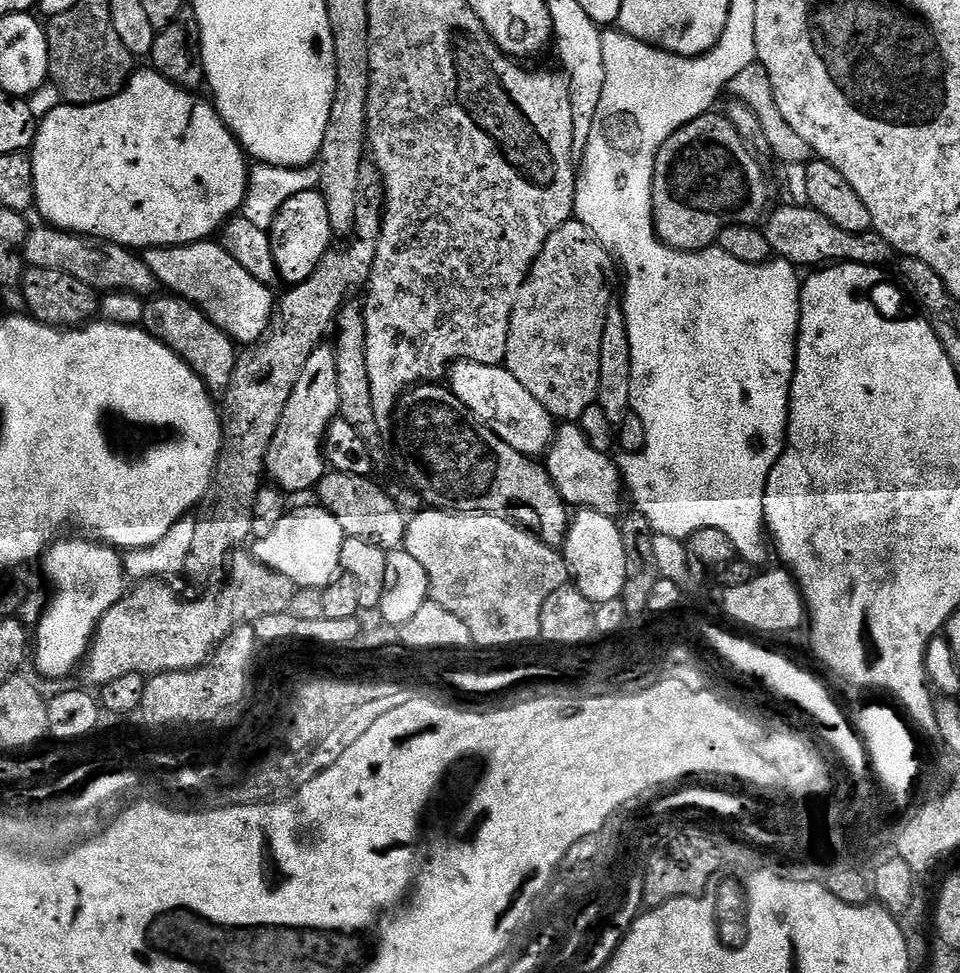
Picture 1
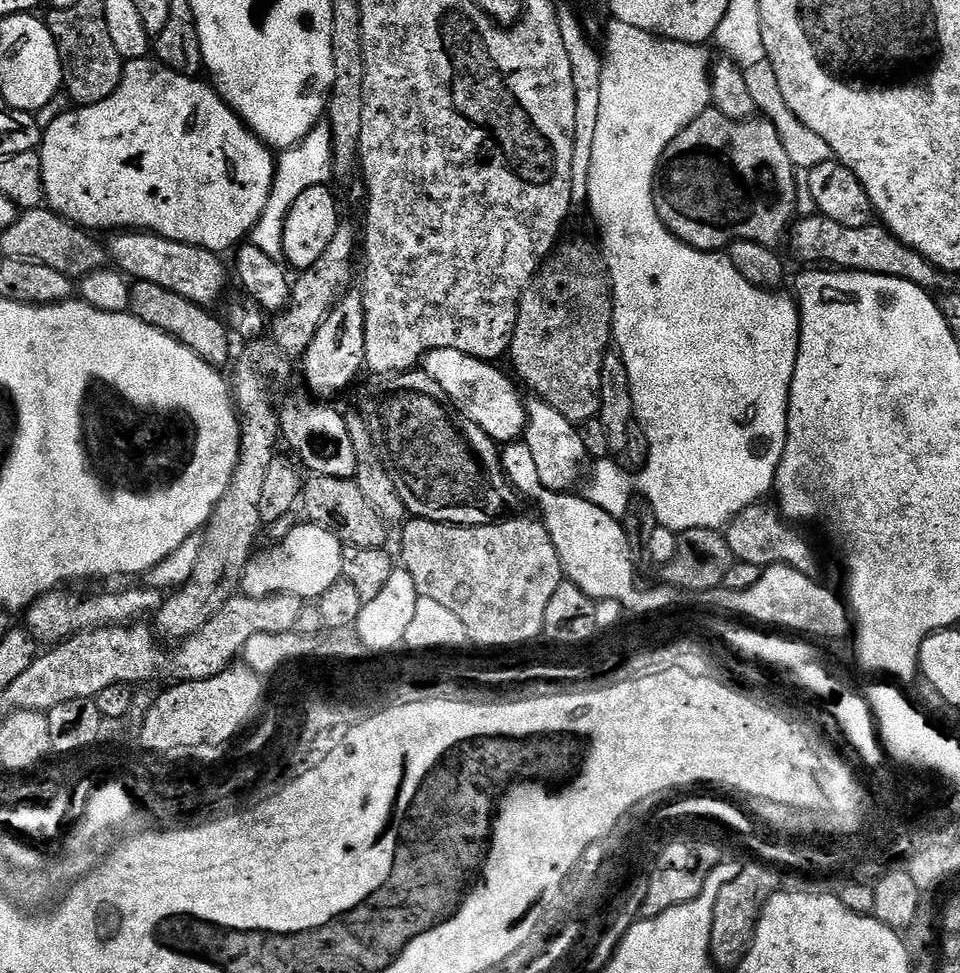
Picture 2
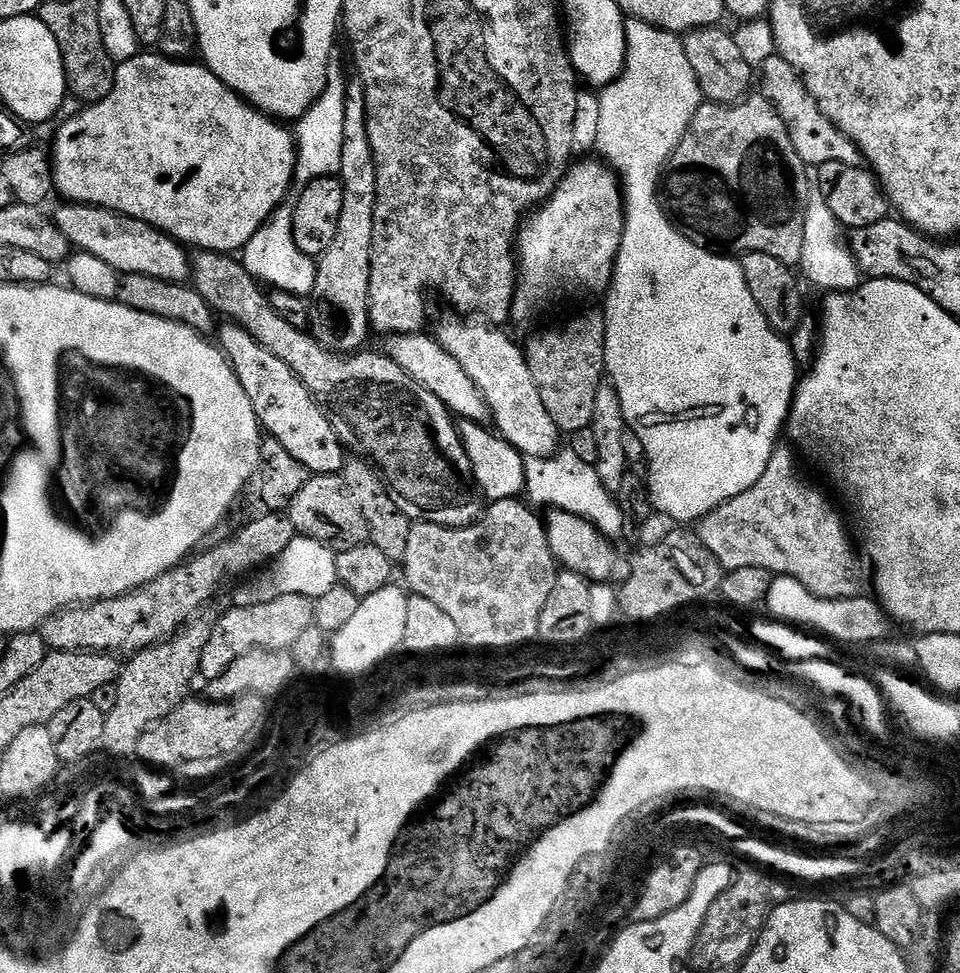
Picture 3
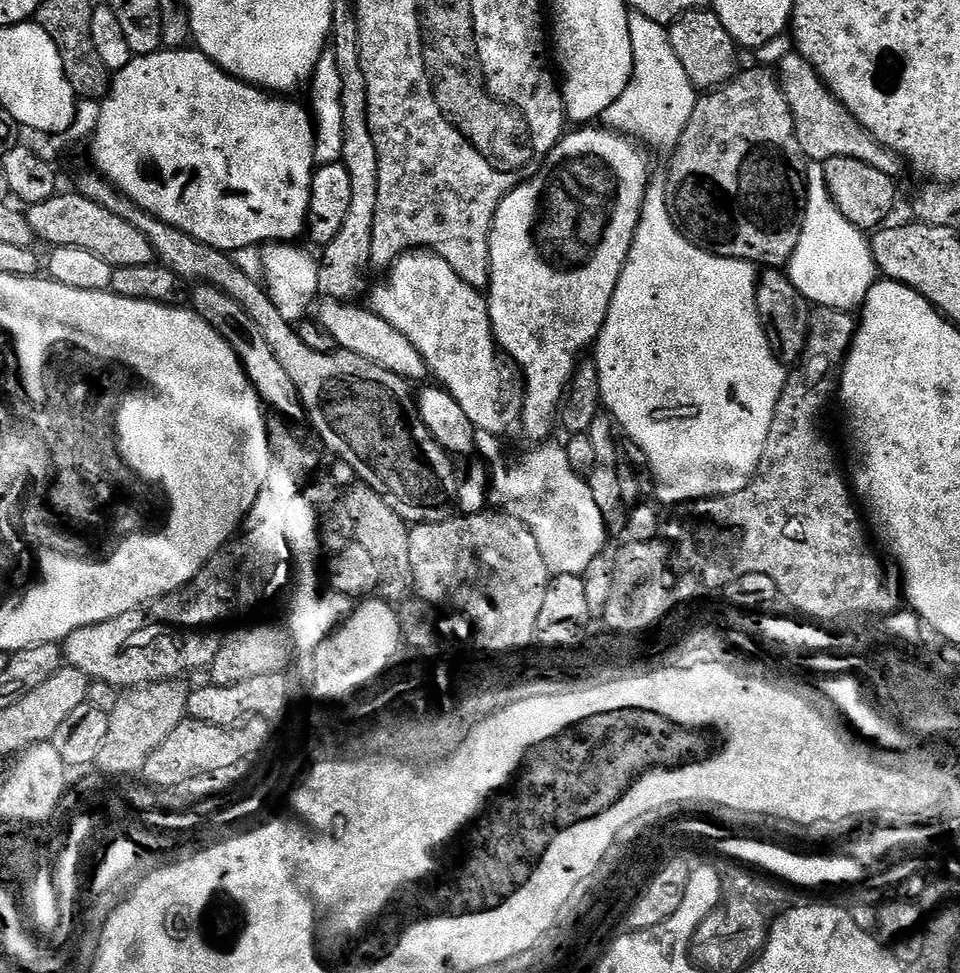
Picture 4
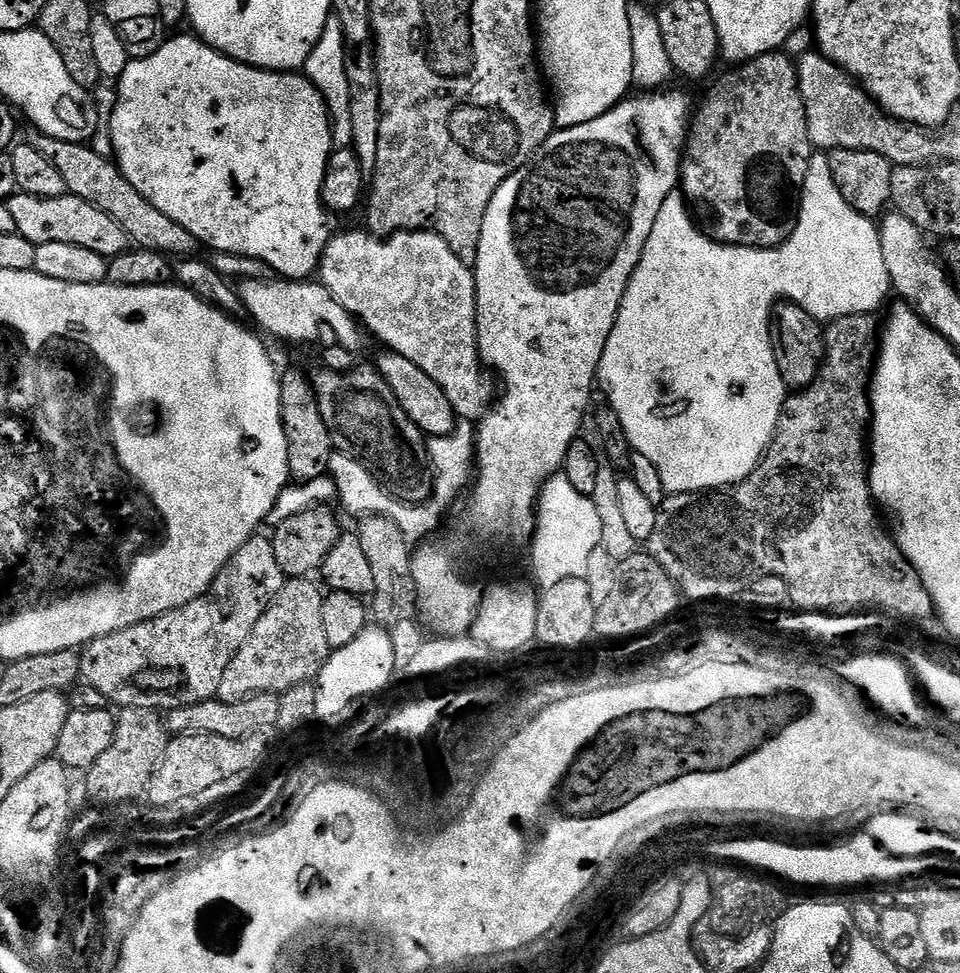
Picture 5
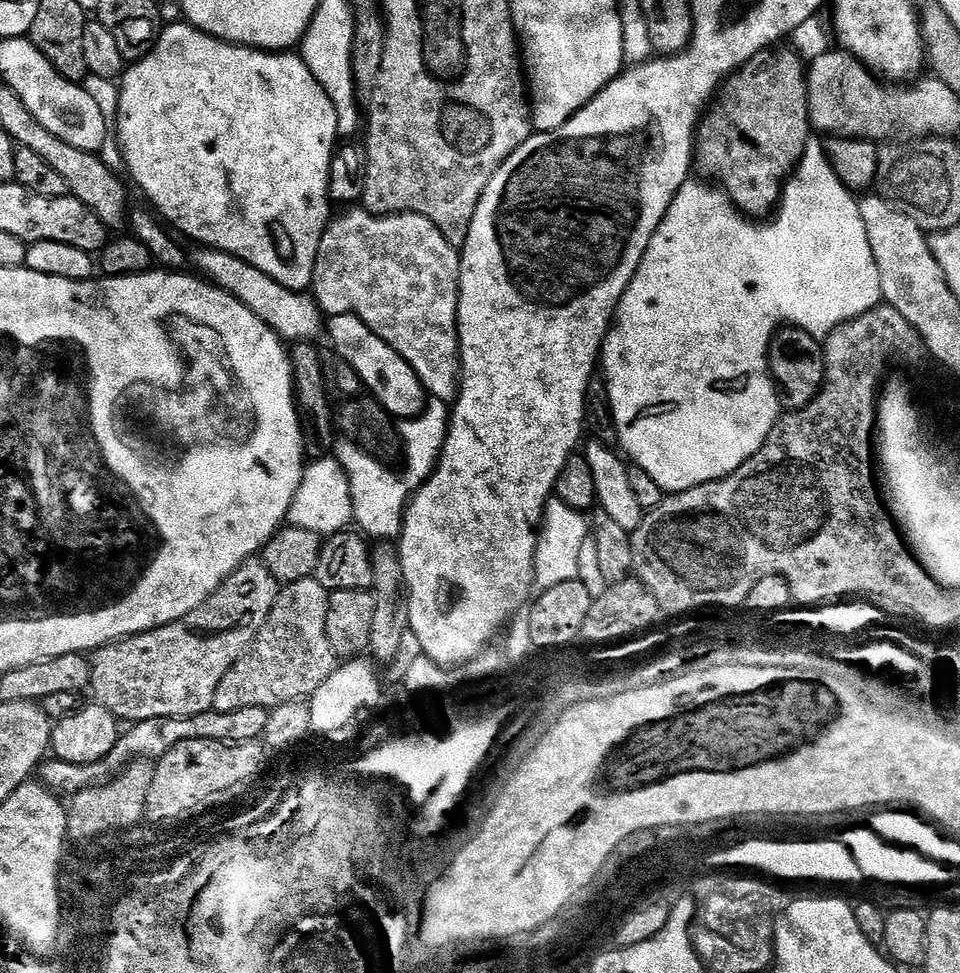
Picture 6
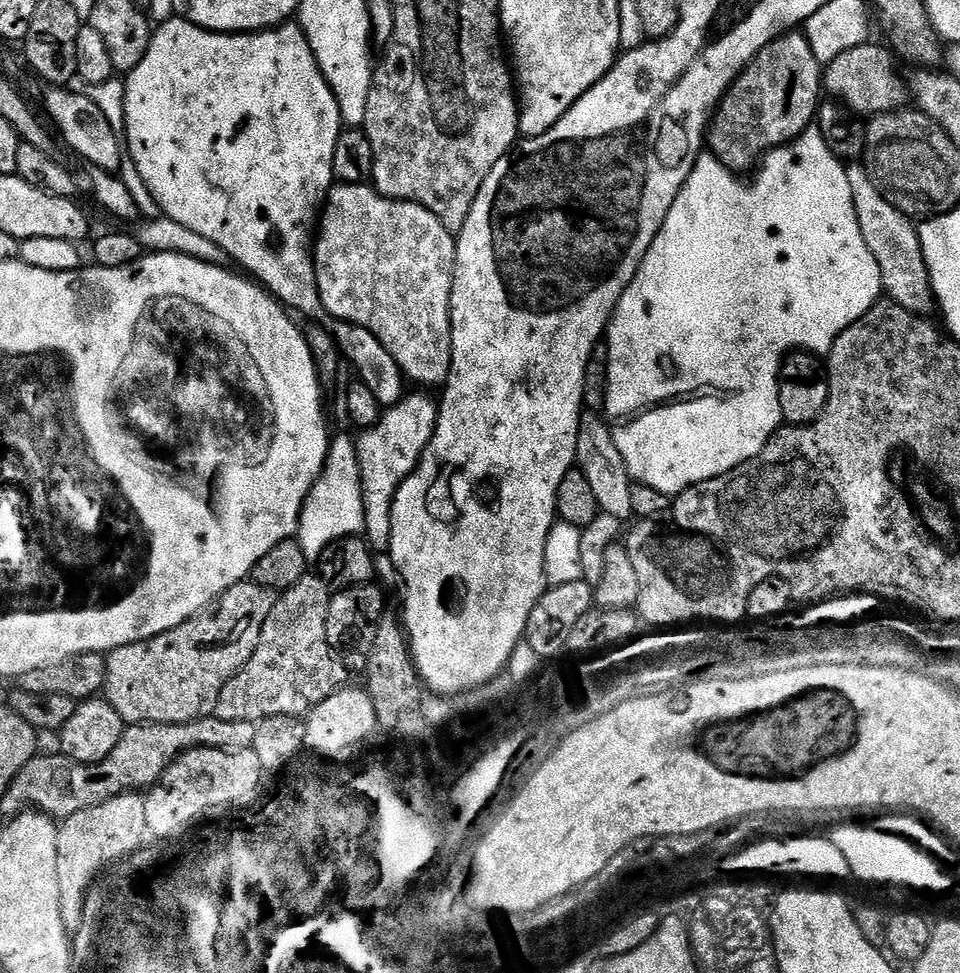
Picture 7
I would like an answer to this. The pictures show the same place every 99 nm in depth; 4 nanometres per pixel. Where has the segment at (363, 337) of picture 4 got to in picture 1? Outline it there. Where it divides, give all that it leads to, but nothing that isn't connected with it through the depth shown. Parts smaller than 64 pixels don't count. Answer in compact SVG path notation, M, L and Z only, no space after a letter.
M459 360L450 369L450 387L479 423L485 424L490 431L498 434L498 438L502 438L502 442L509 443L522 455L536 458L552 447L557 429L552 416L546 406L542 406L542 402L538 402L538 398L534 398L534 394L530 394L530 390L526 390L526 386L522 386L522 382L518 382L518 378L514 378L507 368Z

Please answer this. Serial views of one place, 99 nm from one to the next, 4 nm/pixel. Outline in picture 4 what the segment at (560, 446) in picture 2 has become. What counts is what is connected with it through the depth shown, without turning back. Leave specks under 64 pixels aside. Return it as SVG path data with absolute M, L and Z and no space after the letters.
M413 250L405 252L387 269L384 281L372 292L370 307L377 312L394 330L406 334L422 358L428 364L428 371L437 376L439 387L445 388L462 410L466 410L466 418L474 427L482 431L490 431L498 437L512 424L512 416L504 409L504 396L500 393L500 364L496 361L498 345L492 335L492 323L488 313L488 302L485 293L478 288L471 288L454 270L450 270L450 262L446 262L437 252Z

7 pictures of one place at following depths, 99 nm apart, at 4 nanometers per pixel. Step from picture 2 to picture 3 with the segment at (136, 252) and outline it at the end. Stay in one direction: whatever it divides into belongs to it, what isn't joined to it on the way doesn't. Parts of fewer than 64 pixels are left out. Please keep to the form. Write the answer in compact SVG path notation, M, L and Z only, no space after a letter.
M64 202L61 205L61 208L54 212L54 219L58 230L66 234L73 249L94 254L94 258L102 258L102 262L114 266L114 270L121 276L146 274L150 278L158 278L171 284L182 284L189 279L189 253L185 245L173 236L167 236L138 218L123 216L120 212L111 212L93 204Z

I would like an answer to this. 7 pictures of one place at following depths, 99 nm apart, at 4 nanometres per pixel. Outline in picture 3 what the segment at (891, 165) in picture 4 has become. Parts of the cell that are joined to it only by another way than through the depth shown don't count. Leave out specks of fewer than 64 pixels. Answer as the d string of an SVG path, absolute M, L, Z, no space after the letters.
M779 54L766 58L758 72L758 84L764 87L761 88L762 94L786 122L790 138L804 164L819 166L826 162L842 162L846 166L861 166L865 163L859 146L834 121L826 118L826 114L822 114L818 102L804 84L804 77L786 62L786 58Z

